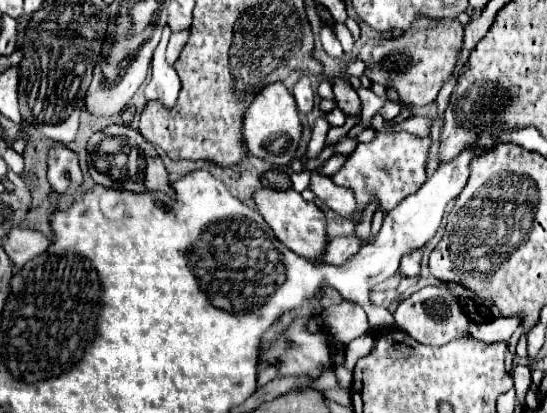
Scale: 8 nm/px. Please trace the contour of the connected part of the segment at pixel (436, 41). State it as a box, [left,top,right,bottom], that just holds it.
[359,20,465,106]

